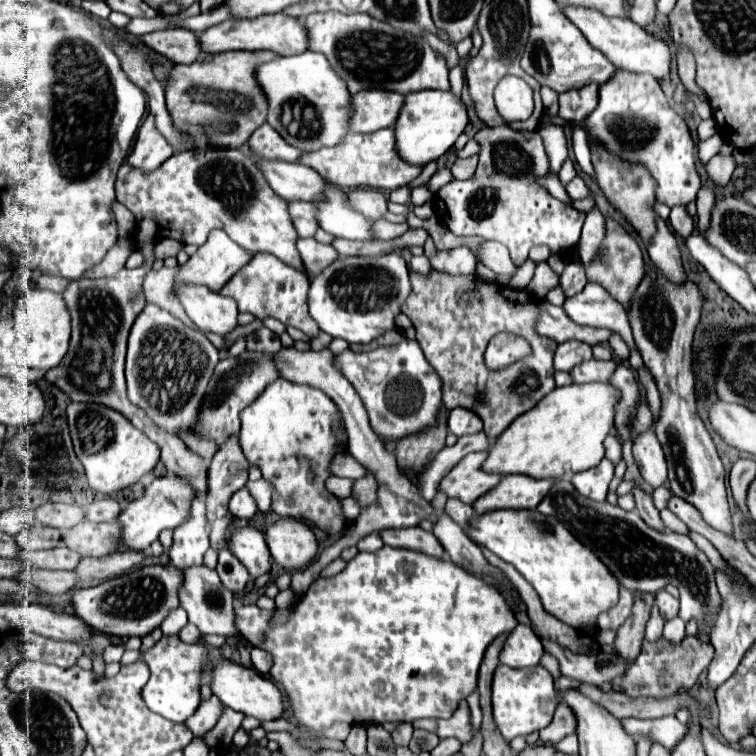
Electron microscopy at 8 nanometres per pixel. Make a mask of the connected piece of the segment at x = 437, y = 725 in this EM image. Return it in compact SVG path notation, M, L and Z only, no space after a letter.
M466 700L458 704L454 714L448 720L416 720L412 722L414 728L422 728L428 732L438 734L438 738L458 738L460 742L468 742L472 738L472 728L470 728L470 712Z

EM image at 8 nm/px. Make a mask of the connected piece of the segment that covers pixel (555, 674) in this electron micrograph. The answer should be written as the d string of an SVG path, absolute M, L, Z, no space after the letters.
M544 652L544 656L542 656L542 660L540 660L540 664L552 674L552 678L554 678L554 682L560 678L560 664L558 664L558 660L552 656L552 654L548 654L548 652Z

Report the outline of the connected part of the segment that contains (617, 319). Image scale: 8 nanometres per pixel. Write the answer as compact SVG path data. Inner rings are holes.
M588 282L580 294L564 302L564 310L576 324L614 330L632 350L637 349L624 306L620 306L620 302L616 302L600 284Z

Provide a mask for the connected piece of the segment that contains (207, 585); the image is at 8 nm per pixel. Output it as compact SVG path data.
M190 566L182 570L184 582L180 586L178 598L180 606L188 612L188 620L200 628L202 634L232 634L238 632L234 628L234 594L220 586L220 578L216 570L206 566Z

